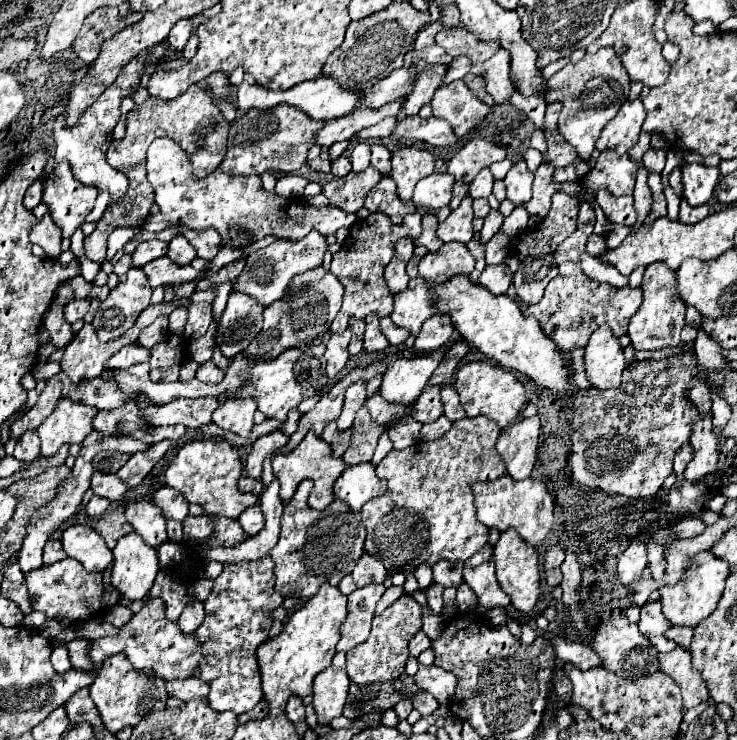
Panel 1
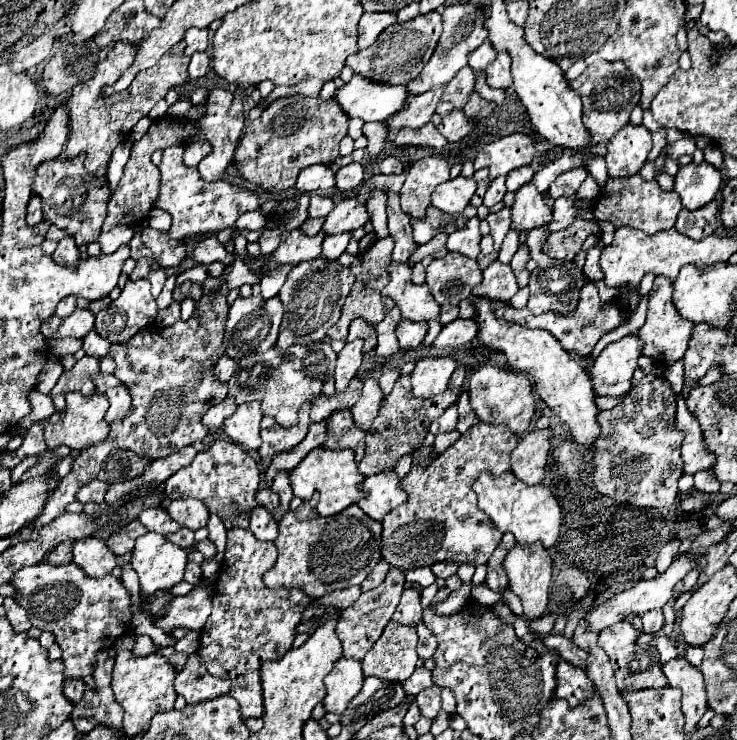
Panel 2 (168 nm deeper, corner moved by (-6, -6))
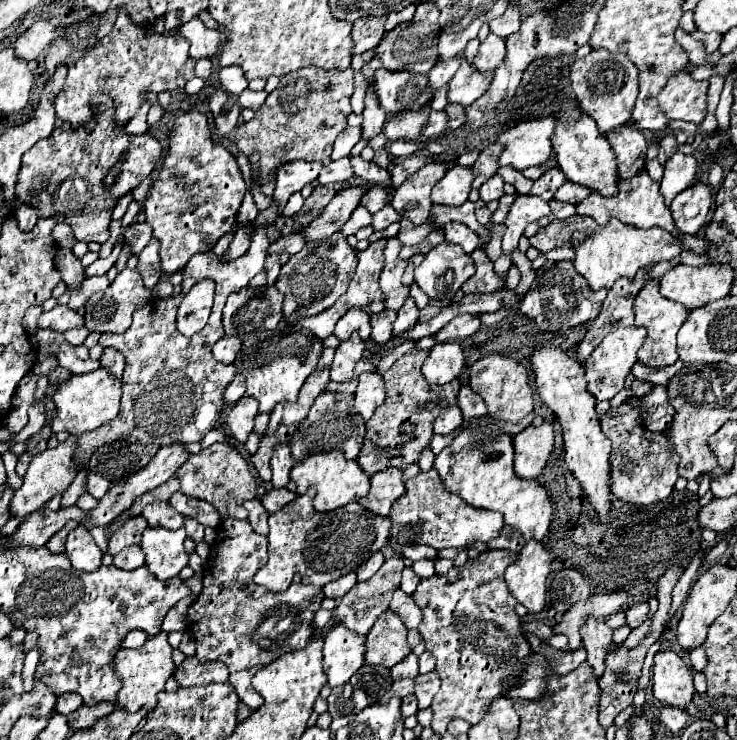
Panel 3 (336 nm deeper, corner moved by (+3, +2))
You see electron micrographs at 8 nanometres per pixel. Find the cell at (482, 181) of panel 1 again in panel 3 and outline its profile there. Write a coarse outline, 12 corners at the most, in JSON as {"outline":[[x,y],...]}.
{"outline":[[491,176],[481,188],[481,200],[499,200],[503,196],[503,178]]}

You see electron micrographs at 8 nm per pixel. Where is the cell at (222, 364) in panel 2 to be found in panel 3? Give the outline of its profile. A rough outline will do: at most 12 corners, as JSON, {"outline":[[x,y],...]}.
{"outline":[[223,336],[213,356],[231,364],[241,348],[239,338]]}

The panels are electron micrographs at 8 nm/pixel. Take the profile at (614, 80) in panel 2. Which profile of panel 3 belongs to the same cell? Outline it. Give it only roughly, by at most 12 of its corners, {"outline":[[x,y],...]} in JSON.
{"outline":[[591,50],[569,78],[607,134],[629,122],[639,84],[625,54]]}

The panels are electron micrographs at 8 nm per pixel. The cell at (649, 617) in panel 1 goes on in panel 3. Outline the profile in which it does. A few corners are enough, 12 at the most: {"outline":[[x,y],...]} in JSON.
{"outline":[[647,602],[627,608],[627,626],[637,628],[649,618]]}

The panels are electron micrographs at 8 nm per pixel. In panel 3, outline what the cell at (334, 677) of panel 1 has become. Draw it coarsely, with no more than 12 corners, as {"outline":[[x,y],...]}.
{"outline":[[345,626],[325,634],[323,672],[331,688],[361,666],[365,636]]}

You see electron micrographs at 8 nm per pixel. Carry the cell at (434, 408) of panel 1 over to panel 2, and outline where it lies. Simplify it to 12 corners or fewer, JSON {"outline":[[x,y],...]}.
{"outline":[[450,406],[438,420],[432,422],[430,432],[452,432],[458,422],[456,406]]}

